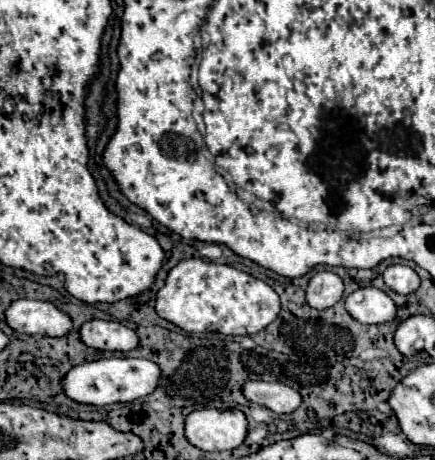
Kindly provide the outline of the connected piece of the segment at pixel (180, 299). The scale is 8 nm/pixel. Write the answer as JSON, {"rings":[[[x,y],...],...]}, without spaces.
{"rings":[[[184,259],[168,271],[164,287],[156,293],[156,313],[188,333],[220,331],[222,335],[256,335],[280,313],[276,291],[230,265],[204,259]]]}

